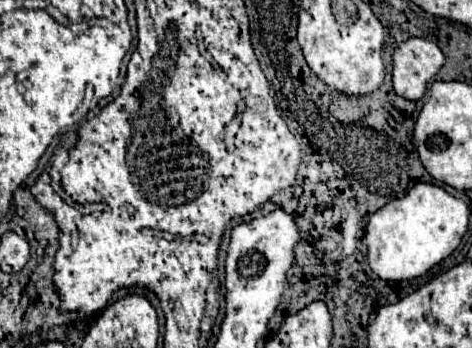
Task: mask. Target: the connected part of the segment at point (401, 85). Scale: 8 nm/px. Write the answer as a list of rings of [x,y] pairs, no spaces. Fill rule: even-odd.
[[[409,38],[393,52],[393,88],[401,98],[419,100],[427,82],[441,70],[445,56],[435,42]]]

